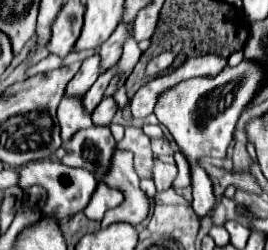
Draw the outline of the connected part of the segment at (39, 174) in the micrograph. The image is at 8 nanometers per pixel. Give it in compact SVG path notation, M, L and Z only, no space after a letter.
M36 161L36 163L28 163L26 167L20 169L20 187L30 187L30 185L42 185L48 191L48 205L44 207L44 211L56 213L58 219L64 219L64 217L70 217L70 215L82 211L88 205L90 195L94 193L98 181L86 169L66 167L60 161Z

